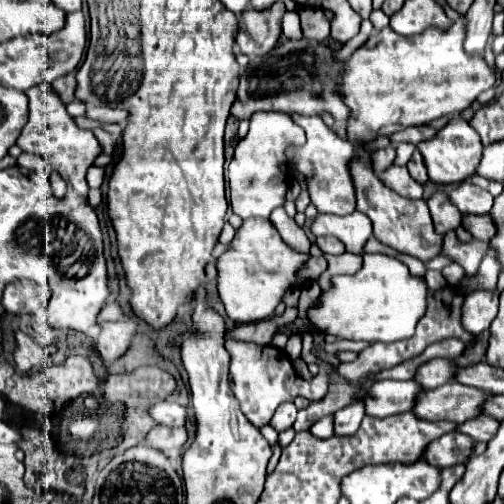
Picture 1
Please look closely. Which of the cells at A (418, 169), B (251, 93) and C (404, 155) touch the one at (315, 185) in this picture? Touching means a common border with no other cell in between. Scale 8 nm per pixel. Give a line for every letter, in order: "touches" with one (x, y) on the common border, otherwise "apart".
A: apart
B: touches (304, 115)
C: apart

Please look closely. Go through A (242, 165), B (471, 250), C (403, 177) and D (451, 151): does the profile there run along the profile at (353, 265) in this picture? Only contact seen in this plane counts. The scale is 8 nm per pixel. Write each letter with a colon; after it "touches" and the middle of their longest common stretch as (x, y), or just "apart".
A: apart
B: apart
C: apart
D: apart

